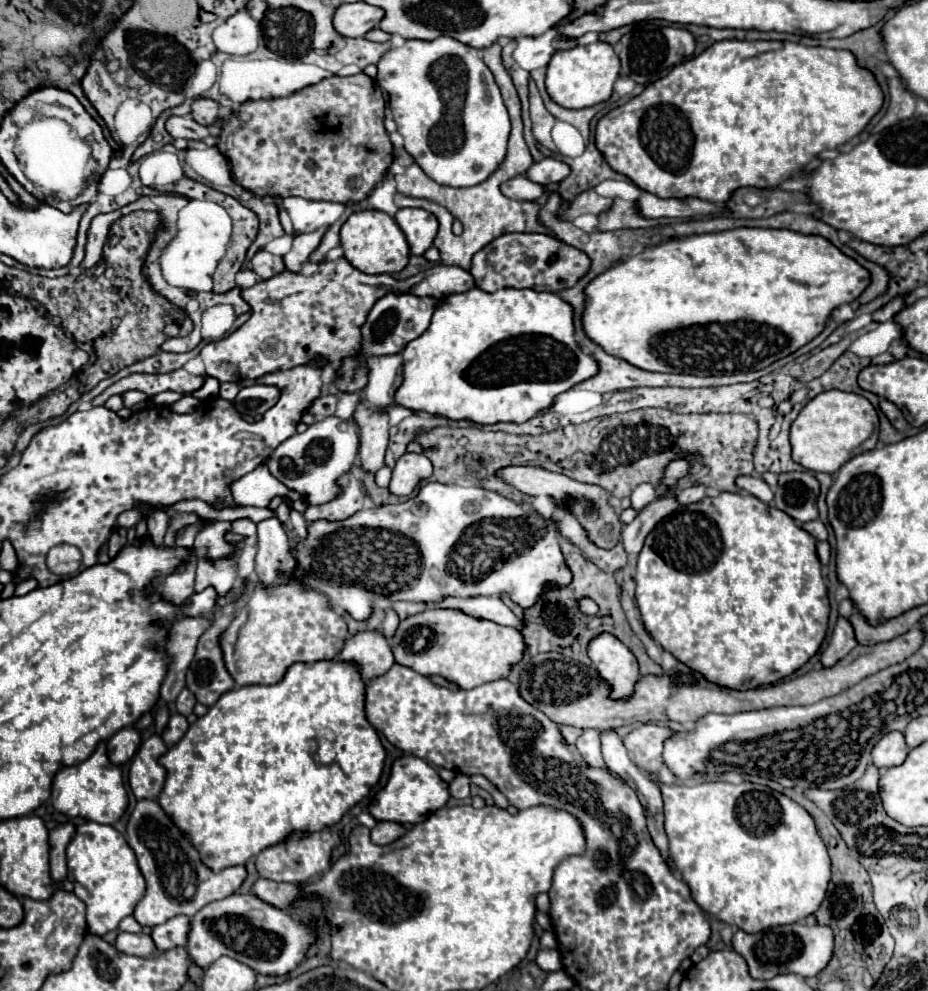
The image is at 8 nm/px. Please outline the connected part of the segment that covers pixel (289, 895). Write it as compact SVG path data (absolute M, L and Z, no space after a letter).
M258 878L258 882L254 884L252 890L260 900L286 910L290 906L290 902L296 898L298 890L296 884L286 884L286 882L274 882L268 878Z

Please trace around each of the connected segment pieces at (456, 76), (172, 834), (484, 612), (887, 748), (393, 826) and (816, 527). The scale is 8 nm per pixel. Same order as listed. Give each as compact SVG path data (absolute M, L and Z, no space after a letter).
M438 36L436 40L406 40L404 46L400 48L390 48L378 62L378 76L376 76L376 82L388 92L390 96L390 110L392 110L392 116L398 124L398 132L402 134L404 138L404 150L416 160L416 164L420 164L420 168L438 184L444 184L444 186L454 186L454 188L466 188L466 186L476 186L480 182L484 182L498 166L500 162L504 160L504 154L506 154L506 142L508 142L508 134L510 134L510 118L508 118L508 110L504 108L504 102L502 102L502 96L500 96L500 90L496 86L496 82L492 80L492 72L488 72L488 68L484 68L484 60L480 60L480 50L472 48L472 46L466 46L450 36Z
M140 800L136 804L128 818L126 840L136 852L138 866L148 884L144 898L134 908L134 918L142 926L154 928L176 914L194 916L206 904L234 894L248 876L246 866L232 866L220 872L212 872L208 866L204 866L198 850L156 800Z
M478 596L478 598L444 598L440 604L440 608L456 608L462 610L470 616L476 618L486 618L492 622L498 622L502 626L512 626L512 628L522 628L524 622L522 618L518 618L502 600L500 596L492 598L492 596Z
M888 732L880 738L880 742L872 750L872 760L878 768L890 768L898 766L906 760L908 756L908 746L904 742L902 732Z
M378 822L372 830L370 830L370 840L374 844L390 844L396 838L400 838L404 834L404 828L396 822Z
M820 520L806 522L806 524L802 524L802 528L804 528L808 534L812 534L816 540L826 540L826 538L828 538L828 530L826 530L826 526L824 526Z

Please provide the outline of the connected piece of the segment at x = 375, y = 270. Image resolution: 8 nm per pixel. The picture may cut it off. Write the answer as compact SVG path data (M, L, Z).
M362 210L354 212L340 228L340 244L344 248L344 258L358 270L366 274L392 274L400 272L410 258L408 242L398 228L396 220L384 212Z

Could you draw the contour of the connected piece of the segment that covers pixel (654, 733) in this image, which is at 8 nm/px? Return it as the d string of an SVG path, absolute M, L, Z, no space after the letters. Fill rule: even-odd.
M642 724L624 736L624 746L630 752L630 760L644 772L656 772L662 782L676 784L676 776L662 762L662 744L668 738L670 728L658 724Z

